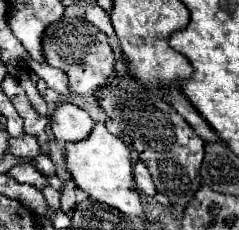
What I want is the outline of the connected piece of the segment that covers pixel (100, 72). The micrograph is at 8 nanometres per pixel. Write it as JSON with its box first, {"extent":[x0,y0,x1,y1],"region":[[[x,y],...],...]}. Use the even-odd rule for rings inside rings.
{"extent":[42,16,116,96],"region":[[[64,16],[60,22],[48,26],[42,46],[44,46],[46,62],[68,74],[70,90],[74,94],[96,96],[96,92],[114,78],[116,56],[108,44],[108,36],[88,20]]]}

